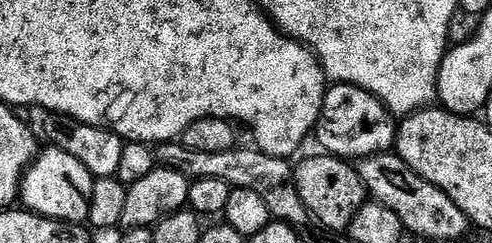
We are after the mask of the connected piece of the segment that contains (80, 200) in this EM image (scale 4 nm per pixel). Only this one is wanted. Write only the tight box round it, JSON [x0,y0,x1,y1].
[21,148,95,224]

